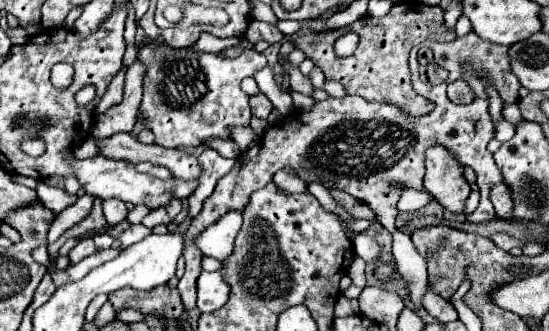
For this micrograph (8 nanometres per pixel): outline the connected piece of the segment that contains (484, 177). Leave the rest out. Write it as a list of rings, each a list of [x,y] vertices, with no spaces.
[[[474,33],[464,35],[462,39],[454,39],[452,43],[434,43],[432,51],[438,55],[440,47],[472,47],[472,67],[476,75],[468,79],[470,89],[474,91],[474,101],[468,105],[454,105],[446,97],[446,81],[440,85],[440,105],[434,107],[424,117],[412,117],[392,103],[364,101],[362,97],[330,97],[326,101],[318,101],[314,111],[294,111],[290,117],[282,121],[282,125],[274,125],[270,131],[262,135],[262,143],[256,143],[244,155],[236,159],[234,169],[222,177],[214,189],[214,193],[204,201],[202,211],[192,219],[188,233],[198,233],[218,221],[228,209],[242,211],[248,203],[252,191],[264,187],[272,181],[272,175],[290,165],[298,173],[304,173],[304,181],[310,183],[314,179],[332,179],[332,187],[346,191],[348,195],[364,201],[380,219],[380,223],[392,231],[394,219],[398,215],[396,203],[404,189],[414,187],[424,191],[424,153],[428,147],[442,145],[448,153],[460,163],[470,165],[478,175],[480,189],[480,205],[474,213],[466,215],[468,223],[484,225],[496,217],[494,205],[490,201],[490,191],[496,183],[502,183],[504,177],[494,161],[493,154],[486,150],[488,141],[494,137],[494,125],[488,115],[488,97],[484,91],[482,67],[492,73],[492,81],[498,87],[504,103],[518,101],[520,83],[516,75],[510,71],[506,47],[488,43]]]

